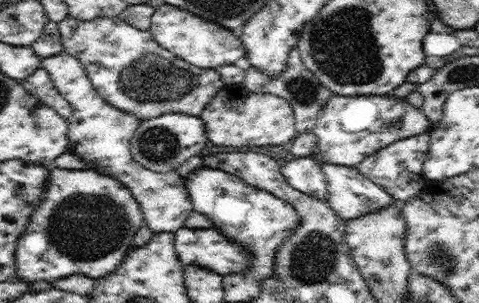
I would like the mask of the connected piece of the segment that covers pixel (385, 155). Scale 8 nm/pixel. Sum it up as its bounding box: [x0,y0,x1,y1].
[357,131,429,203]

